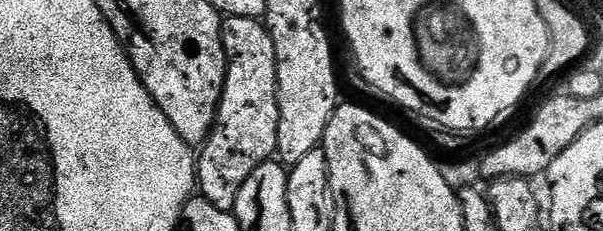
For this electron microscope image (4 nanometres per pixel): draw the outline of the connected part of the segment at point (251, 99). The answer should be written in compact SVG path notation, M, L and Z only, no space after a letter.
M227 16L220 28L224 42L224 87L216 109L216 121L199 144L196 181L199 194L223 211L236 206L236 191L257 163L267 160L276 145L276 54L274 41L260 19Z

